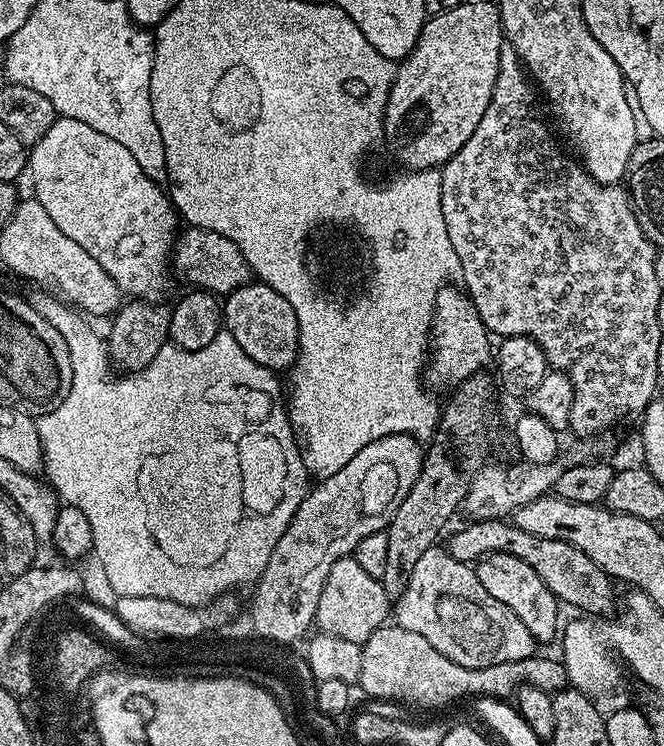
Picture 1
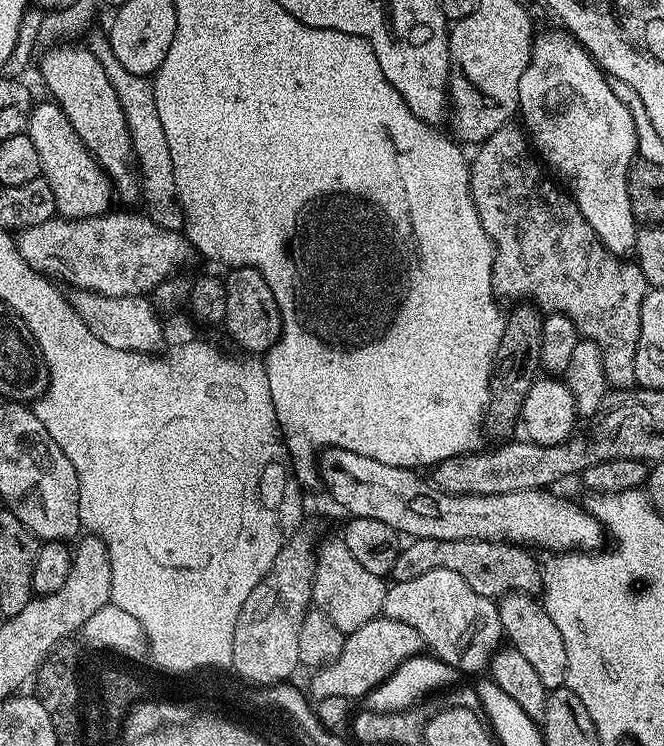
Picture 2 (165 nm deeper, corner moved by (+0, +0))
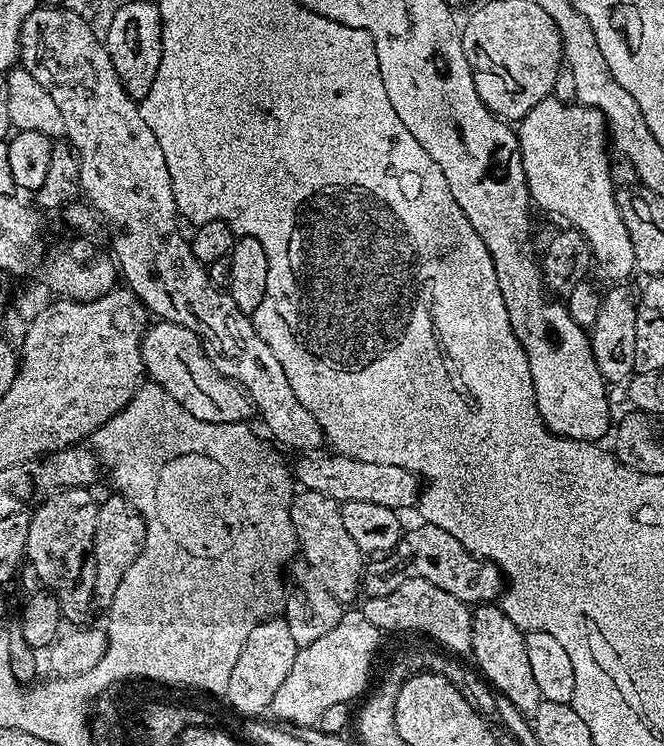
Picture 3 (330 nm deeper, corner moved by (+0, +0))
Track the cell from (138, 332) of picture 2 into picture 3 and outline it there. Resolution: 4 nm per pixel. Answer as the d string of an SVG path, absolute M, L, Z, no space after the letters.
M161 319L149 323L140 338L140 353L147 379L166 390L166 394L194 414L194 418L211 424L243 424L253 419L254 409L248 395L233 380L214 370L199 338L186 330L186 326Z

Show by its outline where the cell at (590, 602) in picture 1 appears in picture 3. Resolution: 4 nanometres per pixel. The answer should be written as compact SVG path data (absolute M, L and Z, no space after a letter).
M421 523L419 527L409 532L407 529L389 552L365 563L364 576L360 579L360 591L365 597L382 598L394 594L394 590L398 590L402 582L410 582L410 578L434 582L438 590L454 594L454 598L469 606L493 603L503 593L506 581L498 565L467 552L458 538L446 534L446 530L438 530L438 526Z

